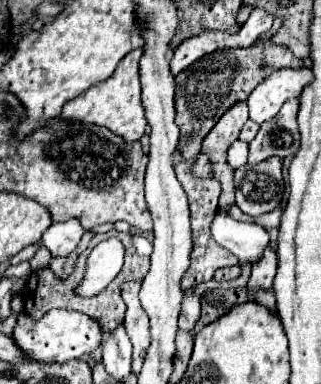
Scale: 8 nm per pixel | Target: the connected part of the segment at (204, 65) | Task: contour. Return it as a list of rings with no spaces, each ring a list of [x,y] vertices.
[[[270,41],[254,43],[248,49],[230,49],[222,53],[208,55],[206,59],[194,63],[186,71],[176,75],[178,91],[176,91],[176,123],[180,127],[180,135],[186,131],[198,131],[198,143],[208,135],[208,131],[216,125],[216,121],[236,103],[248,99],[250,91],[266,79],[266,75],[274,73],[282,67],[302,67],[302,61],[296,59],[288,49],[280,45],[272,45]]]

